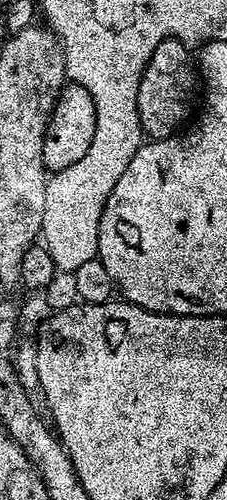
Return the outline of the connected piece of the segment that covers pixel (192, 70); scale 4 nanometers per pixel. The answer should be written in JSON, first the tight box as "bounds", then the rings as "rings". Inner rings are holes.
{"bounds":[136,39,198,139],"rings":[[[164,39],[162,42],[156,46],[155,50],[152,51],[151,59],[147,63],[146,69],[143,71],[143,77],[140,78],[139,81],[139,87],[138,87],[138,93],[136,94],[136,108],[138,109],[138,115],[139,115],[139,123],[141,132],[149,139],[168,139],[169,136],[172,134],[175,134],[181,127],[179,127],[186,119],[186,117],[189,115],[193,105],[194,101],[198,99],[198,91],[196,95],[196,83],[198,84],[198,73],[195,67],[195,64],[190,61],[190,57],[188,55],[189,48],[180,42],[178,39]]]}

